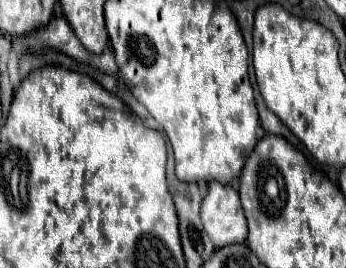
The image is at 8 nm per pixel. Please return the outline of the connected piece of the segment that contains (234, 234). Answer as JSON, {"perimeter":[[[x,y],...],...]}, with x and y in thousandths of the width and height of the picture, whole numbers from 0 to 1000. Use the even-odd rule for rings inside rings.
{"perimeter":[[[604,679],[604,716],[581,754],[581,821],[627,925],[645,910],[691,910],[714,888],[714,821],[691,716],[662,687]]]}

